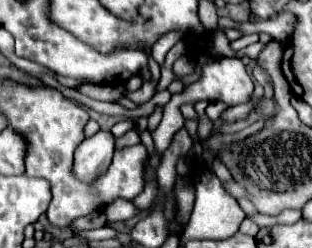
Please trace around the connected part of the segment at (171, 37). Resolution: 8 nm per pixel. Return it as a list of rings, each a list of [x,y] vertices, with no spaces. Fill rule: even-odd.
[[[175,30],[163,35],[152,47],[151,55],[162,67],[168,51],[183,38],[181,31]]]

